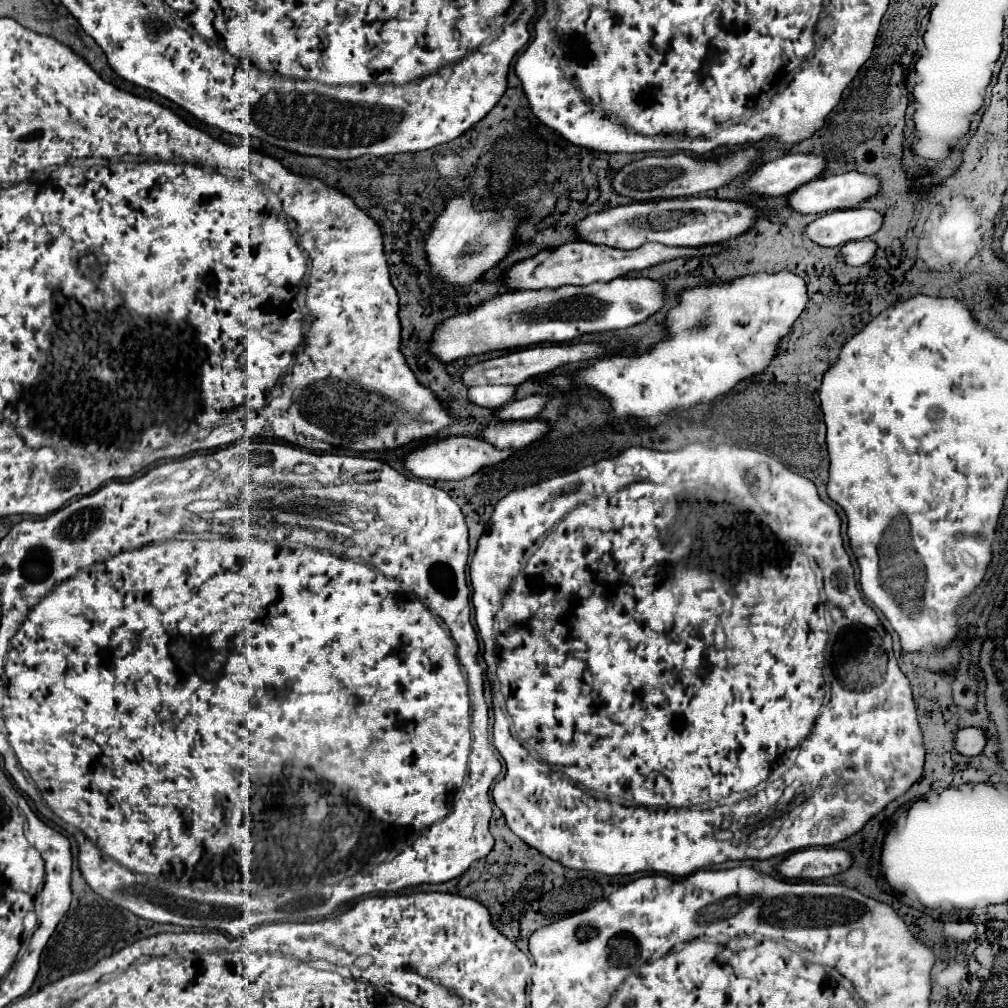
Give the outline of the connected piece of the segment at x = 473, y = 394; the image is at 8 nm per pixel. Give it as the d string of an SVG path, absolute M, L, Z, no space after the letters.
M480 385L472 387L468 391L468 401L476 403L480 407L502 407L504 403L510 403L516 395L516 385Z

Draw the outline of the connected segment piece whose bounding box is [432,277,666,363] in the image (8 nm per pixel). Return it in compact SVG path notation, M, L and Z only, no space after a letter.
M618 277L608 283L596 281L586 287L564 285L558 289L504 293L484 301L470 313L450 317L438 325L432 339L432 353L444 363L450 363L492 349L528 347L544 341L572 341L584 333L618 331L644 323L664 305L666 285L648 277Z

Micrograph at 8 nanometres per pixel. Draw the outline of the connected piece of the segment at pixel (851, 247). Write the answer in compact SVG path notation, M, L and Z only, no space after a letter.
M872 239L852 241L842 247L842 255L848 265L864 265L876 257L876 251L878 251L878 243L874 243Z

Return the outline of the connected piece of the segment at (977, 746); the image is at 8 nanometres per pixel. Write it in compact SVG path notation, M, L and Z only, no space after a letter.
M966 727L956 733L956 749L962 755L980 755L986 747L986 731L980 727Z

